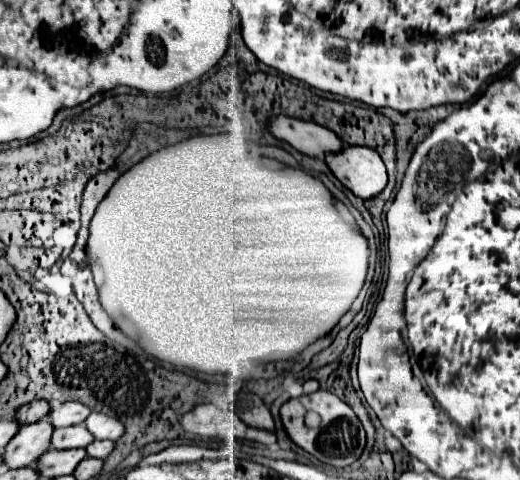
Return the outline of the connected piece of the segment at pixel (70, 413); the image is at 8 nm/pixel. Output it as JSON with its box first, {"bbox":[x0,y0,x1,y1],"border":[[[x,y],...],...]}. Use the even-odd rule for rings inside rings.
{"bbox":[49,401,91,427],"border":[[[69,401],[69,403],[61,403],[59,407],[53,407],[49,411],[49,421],[53,427],[69,427],[69,425],[83,423],[89,413],[91,411],[85,405]]]}

